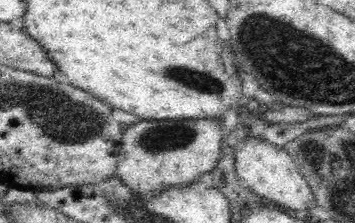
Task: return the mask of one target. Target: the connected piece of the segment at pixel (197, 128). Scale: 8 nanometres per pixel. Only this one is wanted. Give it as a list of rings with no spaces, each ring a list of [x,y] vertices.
[[[140,119],[123,131],[120,154],[118,155],[115,175],[120,181],[130,187],[140,198],[146,200],[166,187],[192,184],[200,176],[205,176],[215,168],[222,154],[222,128],[220,119],[194,119],[183,122],[172,120],[150,121]]]

